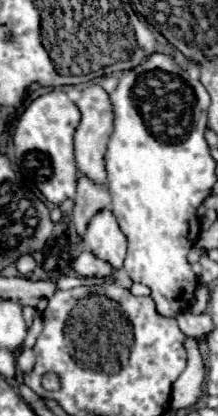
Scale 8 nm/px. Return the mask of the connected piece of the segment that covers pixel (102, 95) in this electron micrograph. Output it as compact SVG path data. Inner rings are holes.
M91 85L83 89L77 107L81 105L81 123L75 131L75 161L81 175L89 175L95 183L105 183L105 151L109 137L113 133L113 107L107 91L101 85Z

